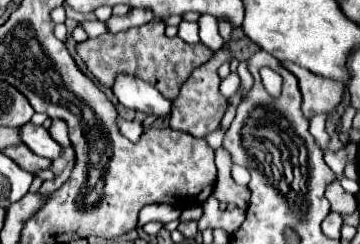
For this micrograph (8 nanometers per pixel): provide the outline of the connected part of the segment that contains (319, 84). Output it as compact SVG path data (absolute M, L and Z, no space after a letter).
M284 62L284 66L298 78L300 84L300 92L304 96L304 104L302 104L302 112L308 120L312 120L314 116L322 114L332 114L336 112L336 108L340 106L342 98L344 98L344 84L342 82L334 82L334 80L326 80L322 76L316 76L292 62Z

